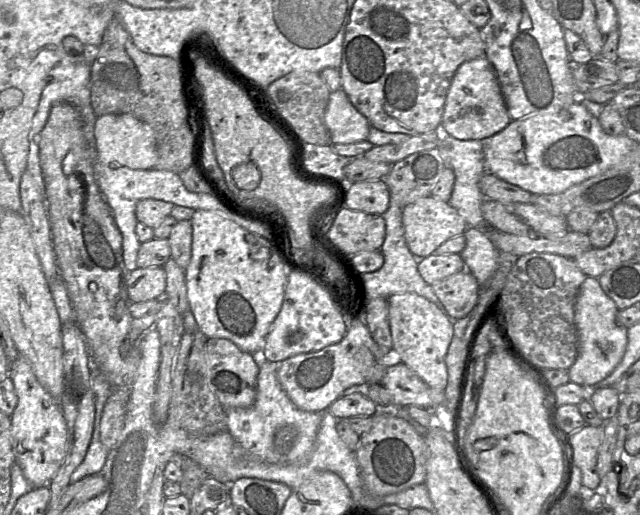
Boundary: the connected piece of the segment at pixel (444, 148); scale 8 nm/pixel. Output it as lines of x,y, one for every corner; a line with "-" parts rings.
446,132
440,133
437,149
446,165
455,173
455,185
449,203
465,219
469,227
483,228
485,224
482,204
486,199
480,189
479,182
486,172
484,159
484,142
480,140
459,140

